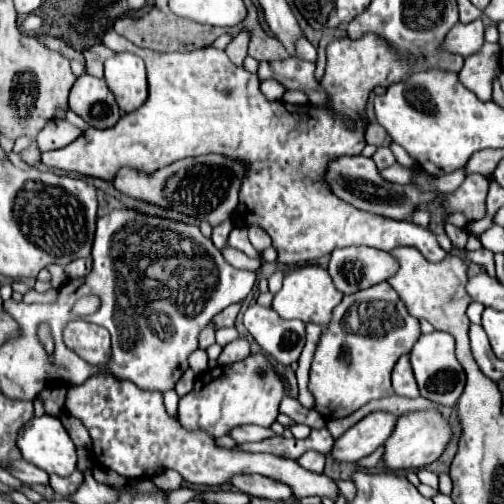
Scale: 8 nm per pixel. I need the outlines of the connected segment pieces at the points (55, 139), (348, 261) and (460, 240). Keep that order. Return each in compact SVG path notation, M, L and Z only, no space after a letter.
M66 118L64 120L52 120L38 134L38 146L40 146L42 152L56 150L56 148L68 146L70 142L74 142L78 138L78 134L82 134L82 130L72 126Z
M368 246L334 250L328 266L334 286L344 294L354 294L358 290L380 284L396 270L398 262L390 252Z
M446 224L446 234L448 238L452 240L454 244L454 250L462 250L466 246L466 240L468 240L468 232L464 228L456 228L452 224Z

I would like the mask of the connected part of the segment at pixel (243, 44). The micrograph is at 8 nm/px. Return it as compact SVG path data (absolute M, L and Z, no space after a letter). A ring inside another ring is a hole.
M244 30L244 32L240 32L240 34L226 46L226 54L228 54L228 58L232 60L232 64L242 66L242 62L244 62L244 58L246 58L246 52L248 52L248 40L250 40L250 36L248 36L248 32Z

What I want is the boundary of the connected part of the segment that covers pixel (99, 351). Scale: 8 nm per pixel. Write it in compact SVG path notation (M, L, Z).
M84 320L70 322L64 330L64 342L88 363L106 363L111 358L110 334L96 324Z

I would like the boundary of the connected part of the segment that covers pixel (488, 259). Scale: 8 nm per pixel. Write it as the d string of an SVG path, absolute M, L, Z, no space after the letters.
M478 250L478 252L468 252L468 256L466 256L468 260L472 260L472 262L476 262L476 264L482 264L484 268L486 268L486 272L488 275L496 278L496 271L495 271L495 263L492 260L492 252L490 250Z

